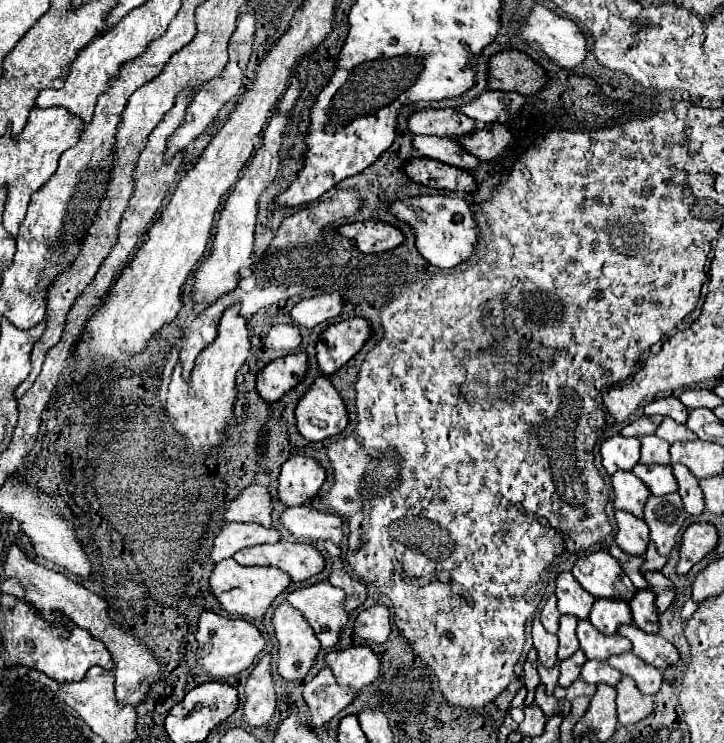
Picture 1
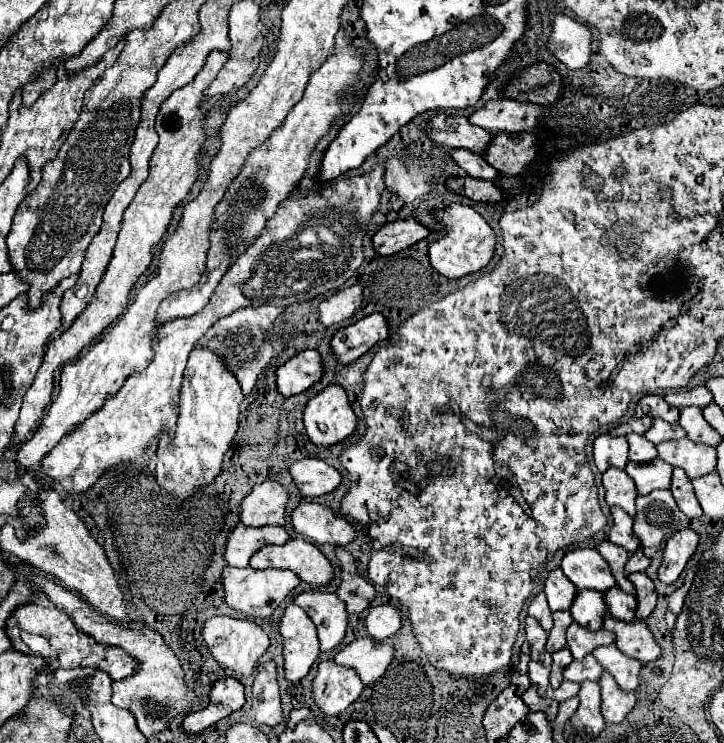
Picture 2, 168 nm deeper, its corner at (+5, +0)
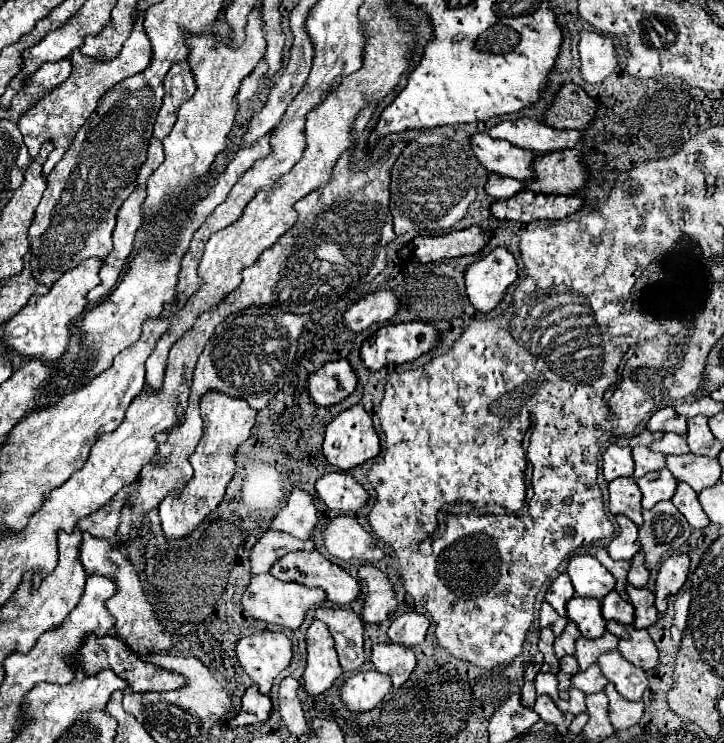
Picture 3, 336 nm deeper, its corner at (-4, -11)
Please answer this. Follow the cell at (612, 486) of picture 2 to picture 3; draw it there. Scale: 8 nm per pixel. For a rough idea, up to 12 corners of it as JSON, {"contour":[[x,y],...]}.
{"contour":[[635,478],[609,482],[611,514],[643,524],[641,492]]}

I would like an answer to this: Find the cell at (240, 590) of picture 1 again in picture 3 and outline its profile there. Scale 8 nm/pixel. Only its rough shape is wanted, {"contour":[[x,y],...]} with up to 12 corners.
{"contour":[[257,574],[243,608],[295,632],[307,610],[325,600],[321,588]]}

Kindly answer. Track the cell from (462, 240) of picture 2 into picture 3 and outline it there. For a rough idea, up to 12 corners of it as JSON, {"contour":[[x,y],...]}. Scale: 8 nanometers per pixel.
{"contour":[[495,248],[465,272],[467,296],[487,314],[517,280],[519,266]]}

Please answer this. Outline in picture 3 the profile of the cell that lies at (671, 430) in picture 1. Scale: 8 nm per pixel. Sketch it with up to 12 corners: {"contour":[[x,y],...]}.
{"contour":[[663,434],[649,448],[653,452],[687,454],[685,436]]}

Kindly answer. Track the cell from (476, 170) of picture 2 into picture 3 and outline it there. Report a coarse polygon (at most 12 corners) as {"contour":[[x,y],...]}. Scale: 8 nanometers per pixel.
{"contour":[[491,174],[485,186],[495,200],[515,196],[525,182]]}

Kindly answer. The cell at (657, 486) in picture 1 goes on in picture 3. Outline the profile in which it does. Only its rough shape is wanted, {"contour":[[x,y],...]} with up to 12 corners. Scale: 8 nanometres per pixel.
{"contour":[[667,468],[645,474],[637,484],[645,510],[671,500],[677,480]]}

